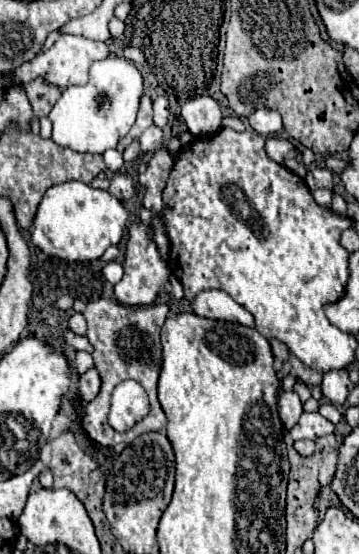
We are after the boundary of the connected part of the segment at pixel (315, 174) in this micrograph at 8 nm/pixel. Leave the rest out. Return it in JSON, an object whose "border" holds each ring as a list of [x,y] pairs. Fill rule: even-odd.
{"border":[[[312,169],[306,175],[306,185],[310,191],[314,189],[332,189],[332,173],[328,169]]]}

